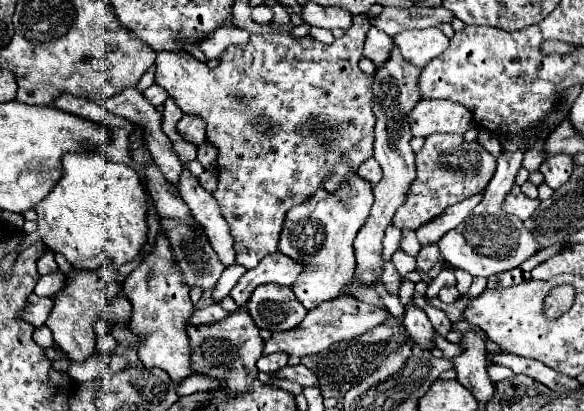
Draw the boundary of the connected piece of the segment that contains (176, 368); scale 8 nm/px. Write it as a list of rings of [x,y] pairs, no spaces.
[[[159,230],[157,242],[151,254],[143,258],[137,270],[125,280],[123,292],[133,306],[129,328],[145,340],[139,346],[139,358],[145,368],[165,370],[175,384],[193,374],[191,368],[191,346],[187,336],[189,316],[193,314],[193,304],[189,300],[189,288],[181,282],[181,270],[177,268],[167,236]]]

